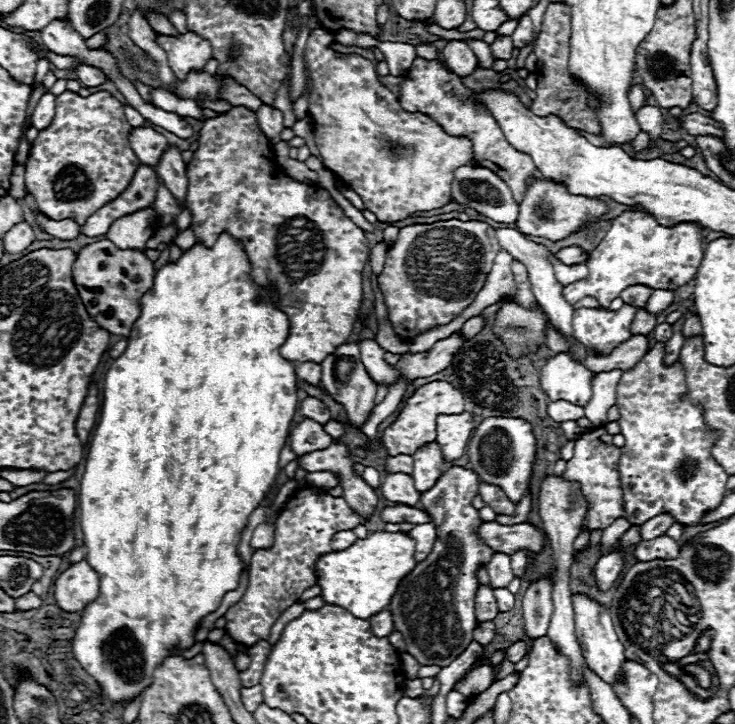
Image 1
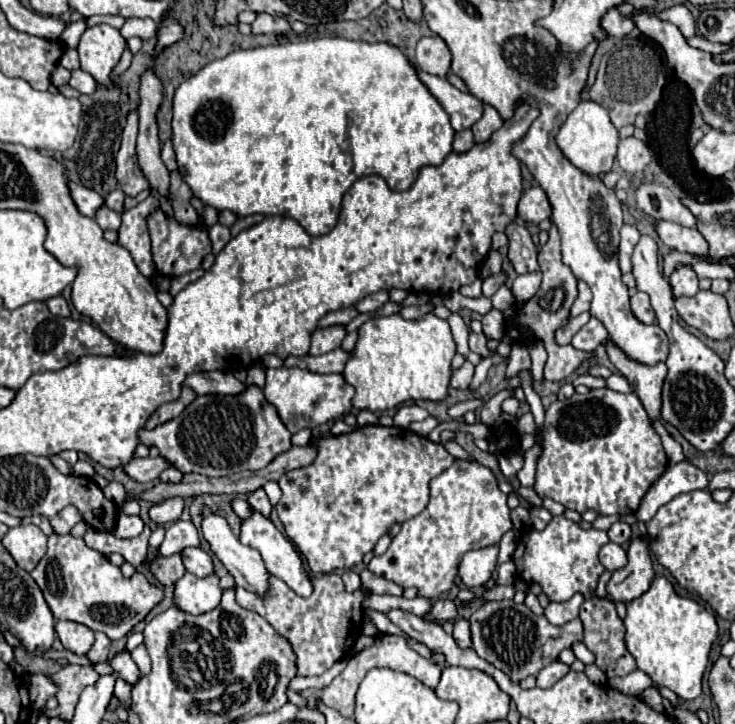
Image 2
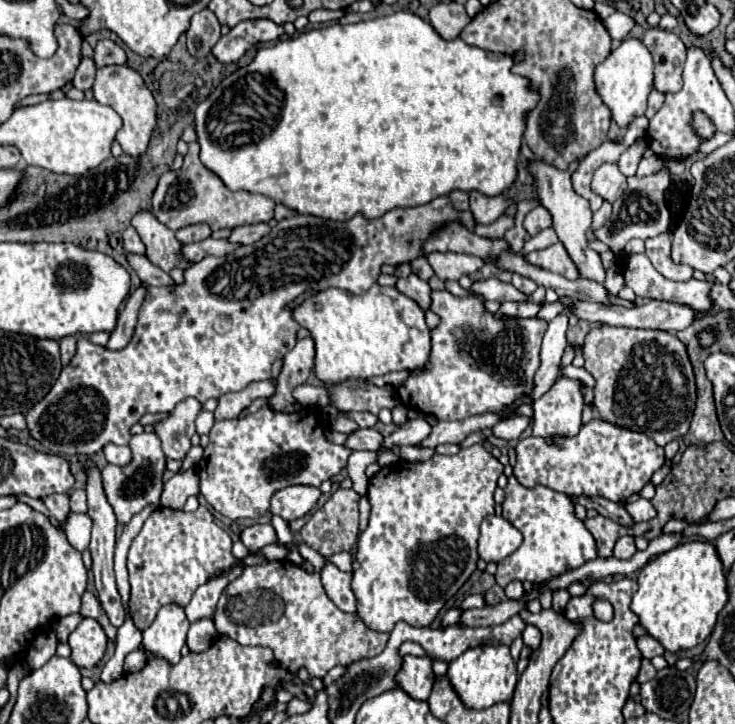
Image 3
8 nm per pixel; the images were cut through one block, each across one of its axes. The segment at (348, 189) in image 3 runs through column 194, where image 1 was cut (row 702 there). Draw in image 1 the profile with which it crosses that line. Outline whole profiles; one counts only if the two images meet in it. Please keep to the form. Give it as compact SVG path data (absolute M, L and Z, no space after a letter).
M222 234L212 248L196 244L194 248L184 252L176 264L166 264L156 272L154 286L140 300L142 314L128 336L128 348L112 362L106 372L100 420L96 424L96 430L92 432L86 470L80 480L78 492L78 512L86 546L86 562L100 574L100 592L94 602L82 608L76 636L72 636L72 654L76 656L76 660L80 660L80 666L100 684L112 704L142 696L154 682L154 670L164 662L164 658L192 648L200 620L218 608L226 592L236 590L238 586L242 572L242 558L238 554L240 536L248 524L250 514L270 492L270 486L278 472L280 452L286 444L298 406L294 364L284 360L278 352L278 348L288 338L288 316L278 310L270 302L270 298L278 300L274 292L262 292L250 280L250 262L246 258L246 252L232 236Z

